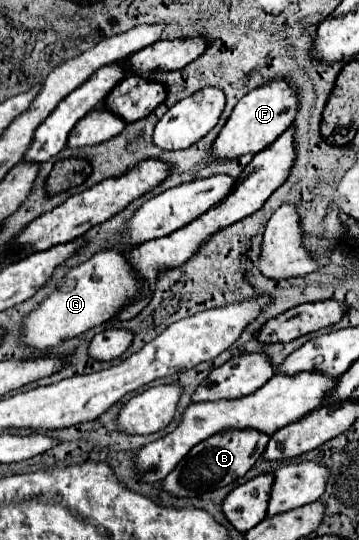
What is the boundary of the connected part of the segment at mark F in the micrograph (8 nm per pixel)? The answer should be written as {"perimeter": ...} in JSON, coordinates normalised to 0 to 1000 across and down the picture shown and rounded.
{"perimeter":[[[780,146],[752,150],[752,154],[696,169],[685,180],[674,180],[657,191],[657,198],[652,198],[646,213],[635,217],[630,231],[618,235],[613,250],[596,257],[579,298],[646,298],[674,287],[724,283],[813,231],[825,198],[830,198],[830,183],[819,176],[819,165],[797,150],[780,150]]]}

